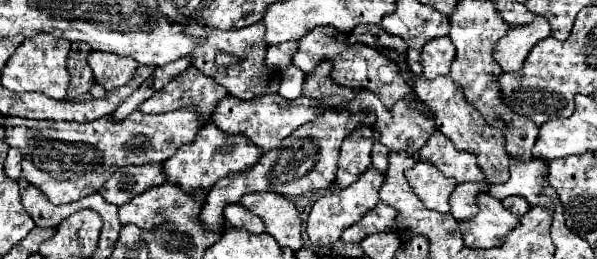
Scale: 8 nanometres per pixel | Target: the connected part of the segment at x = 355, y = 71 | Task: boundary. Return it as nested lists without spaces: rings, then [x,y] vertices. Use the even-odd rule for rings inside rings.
[[[315,27],[315,31],[309,31],[303,39],[299,39],[299,49],[291,57],[291,63],[307,75],[313,73],[321,61],[331,63],[331,79],[337,85],[353,89],[367,87],[369,91],[375,91],[379,97],[383,97],[387,107],[391,107],[391,103],[395,103],[397,99],[413,95],[411,85],[399,75],[399,67],[395,67],[395,63],[381,55],[381,51],[363,43],[349,43],[345,39],[345,33],[333,27]]]

